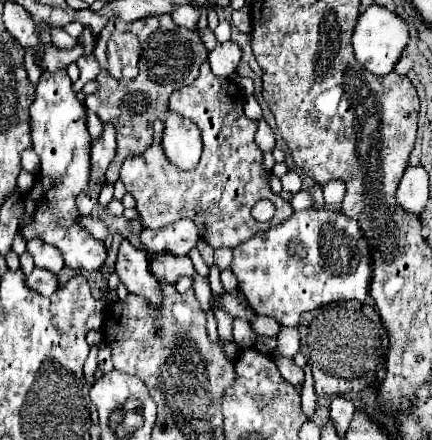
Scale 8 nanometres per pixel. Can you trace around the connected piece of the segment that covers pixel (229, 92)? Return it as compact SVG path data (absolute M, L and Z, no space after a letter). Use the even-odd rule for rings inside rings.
M202 62L198 78L190 86L180 88L170 96L170 110L198 124L204 140L204 152L194 170L178 170L166 160L160 146L164 122L154 120L154 142L146 148L144 154L126 158L120 170L120 180L134 196L136 210L142 216L146 228L158 230L170 226L178 218L190 218L198 226L200 238L206 240L212 248L236 248L252 234L270 230L272 226L278 226L290 218L294 212L292 206L286 204L268 186L270 172L264 168L262 150L254 142L258 126L254 120L246 118L244 100L244 92L230 78L214 76L208 62ZM262 198L268 198L276 204L274 218L264 224L256 222L250 214L252 206Z

